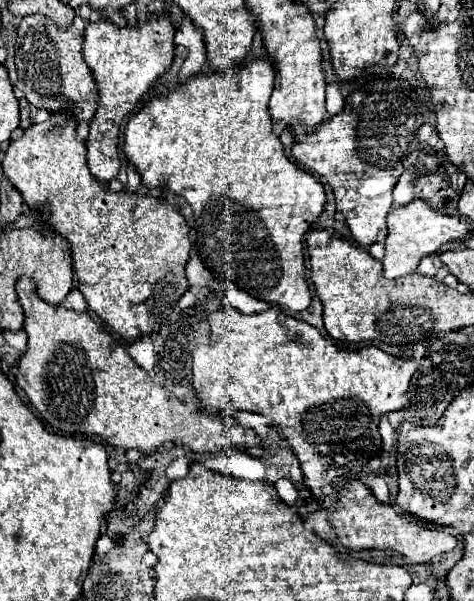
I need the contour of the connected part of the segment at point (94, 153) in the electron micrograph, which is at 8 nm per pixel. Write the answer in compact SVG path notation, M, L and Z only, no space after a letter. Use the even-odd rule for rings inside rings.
M167 17L149 19L147 23L137 23L133 29L119 27L111 21L99 19L97 23L89 23L85 29L83 39L83 57L91 69L91 75L97 83L97 111L91 119L91 131L87 139L87 163L91 175L101 181L109 183L119 173L119 127L123 119L137 111L153 85L165 75L173 61L173 33L175 27Z

